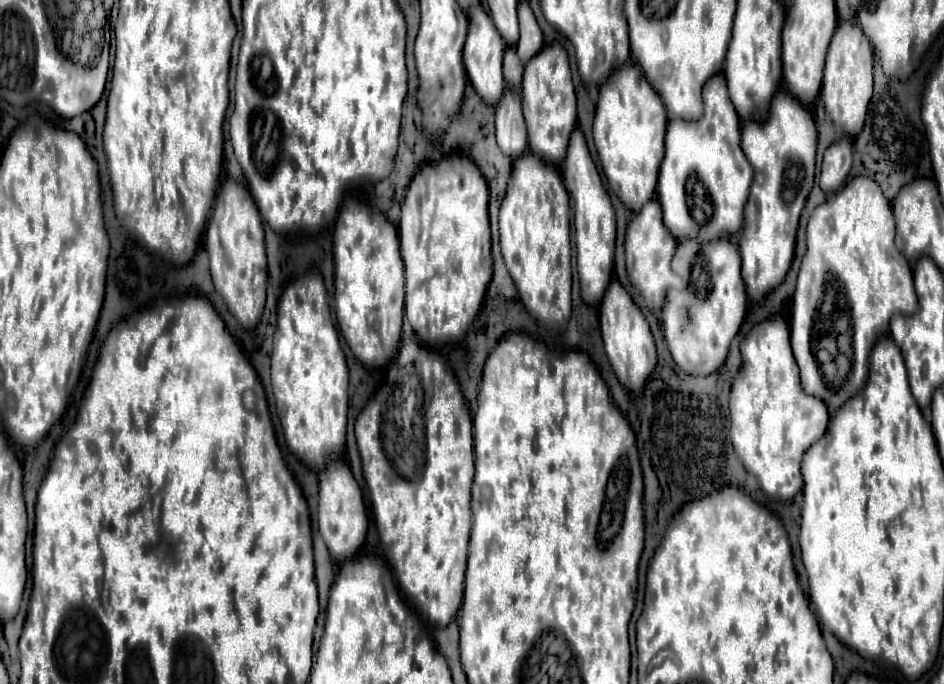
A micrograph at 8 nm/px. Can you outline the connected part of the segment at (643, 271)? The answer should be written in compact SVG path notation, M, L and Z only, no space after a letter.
M655 199L649 201L639 213L633 215L633 219L627 225L625 255L627 255L627 275L631 279L631 285L643 293L647 305L653 309L657 317L661 313L665 293L673 279L671 259L673 259L675 247L677 247L677 239L673 239L665 223L661 223L661 205Z

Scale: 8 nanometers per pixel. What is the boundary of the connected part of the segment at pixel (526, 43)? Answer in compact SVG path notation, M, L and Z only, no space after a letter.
M527 1L519 3L519 41L517 41L517 53L523 63L527 63L537 51L543 47L543 33L541 27L529 7Z

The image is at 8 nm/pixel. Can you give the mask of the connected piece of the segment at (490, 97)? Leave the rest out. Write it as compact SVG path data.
M477 3L477 7L473 7L473 11L469 11L469 35L467 35L467 43L463 49L463 63L465 63L465 71L469 75L471 85L475 87L475 91L481 95L481 99L487 105L497 105L503 89L505 89L505 81L503 81L503 69L501 69L501 59L505 53L505 43L501 43L501 35L497 35L497 27L493 27L493 21L489 19L489 13L483 9L481 3Z

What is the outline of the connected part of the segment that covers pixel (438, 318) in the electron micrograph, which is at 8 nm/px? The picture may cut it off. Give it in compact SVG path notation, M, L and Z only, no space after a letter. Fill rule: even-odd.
M453 153L439 163L427 161L417 169L401 205L399 239L405 263L405 309L409 325L423 345L431 345L433 341L459 343L467 333L469 323L475 319L491 281L489 185L473 159Z

